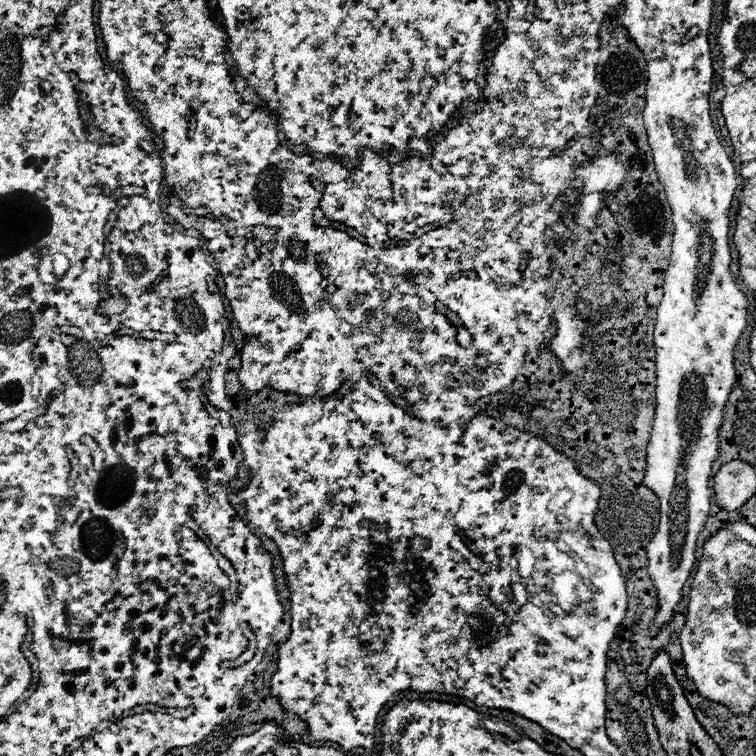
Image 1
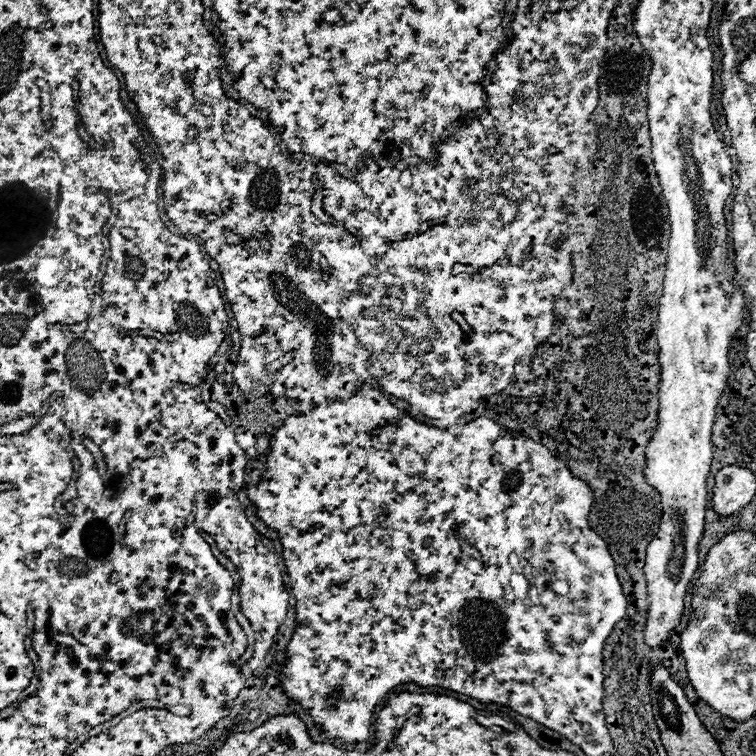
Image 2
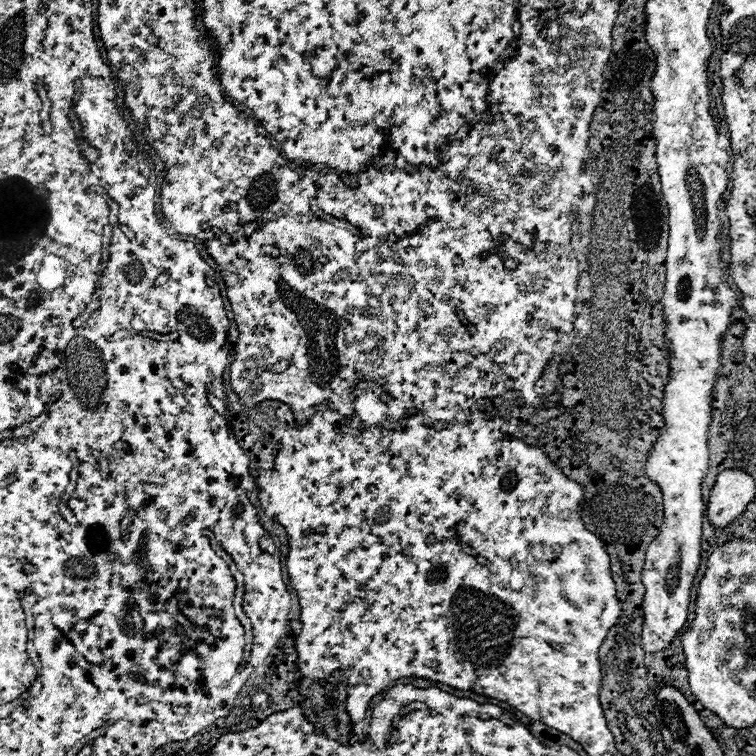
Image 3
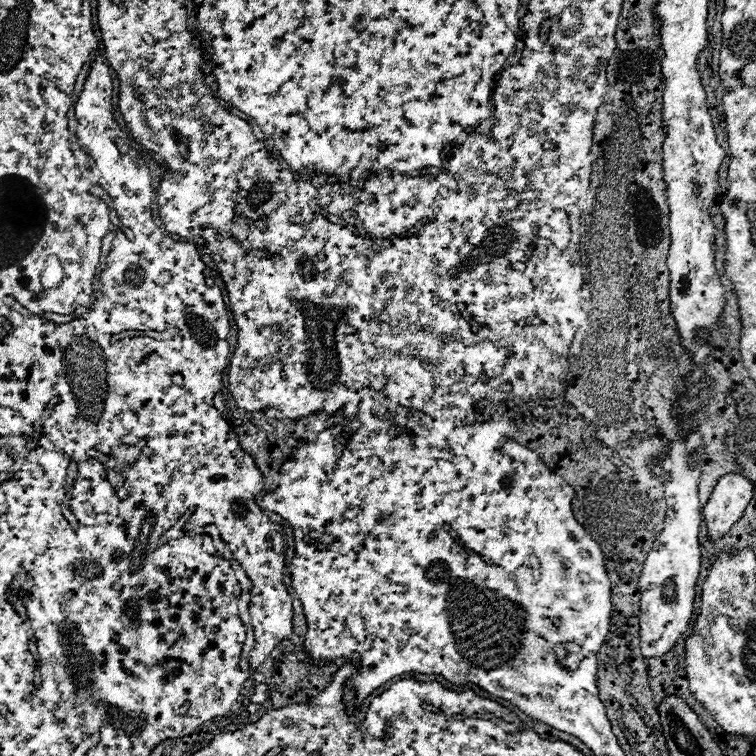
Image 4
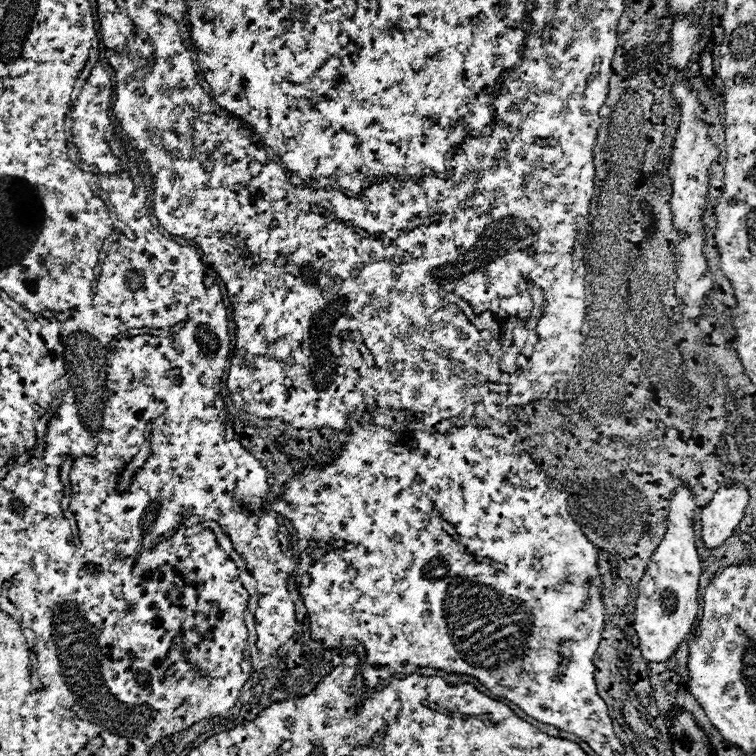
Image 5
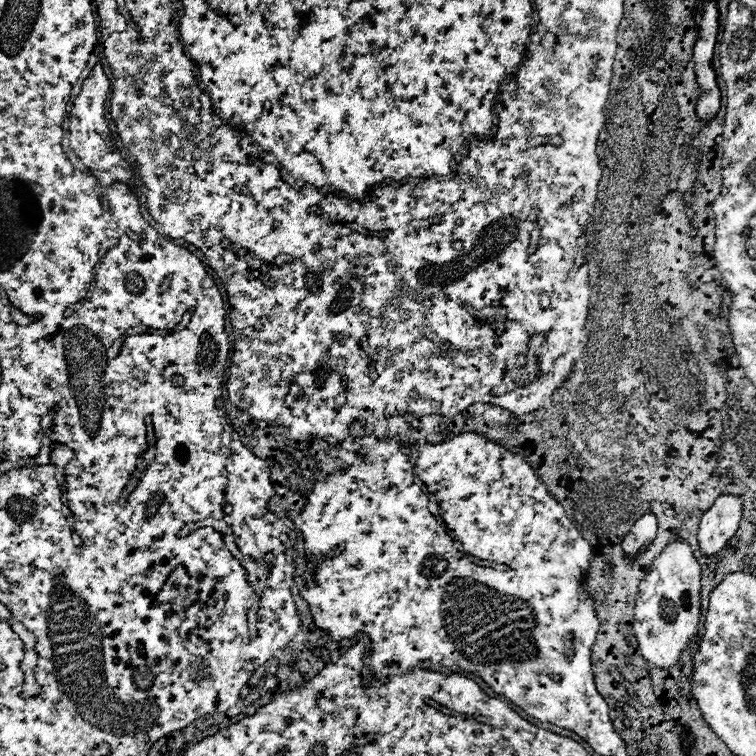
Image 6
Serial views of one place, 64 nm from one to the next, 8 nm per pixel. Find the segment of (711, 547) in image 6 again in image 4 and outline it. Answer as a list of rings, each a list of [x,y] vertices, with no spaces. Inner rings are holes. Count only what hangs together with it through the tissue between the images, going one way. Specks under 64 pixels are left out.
[[[724,474],[718,480],[708,504],[702,510],[712,540],[728,534],[732,524],[742,518],[748,502],[752,500],[752,492],[752,482],[740,474]]]

